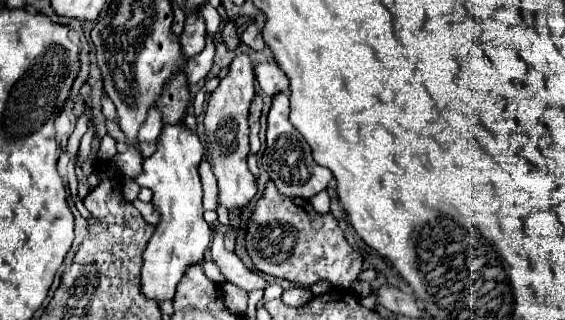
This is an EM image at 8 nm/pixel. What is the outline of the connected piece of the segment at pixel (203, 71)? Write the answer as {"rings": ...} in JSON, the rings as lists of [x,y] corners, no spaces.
{"rings":[[[206,34],[206,48],[200,56],[192,56],[192,60],[188,60],[188,64],[184,64],[184,74],[188,76],[190,84],[196,84],[200,80],[204,80],[212,68],[212,58],[215,56],[215,45],[211,38]]]}

